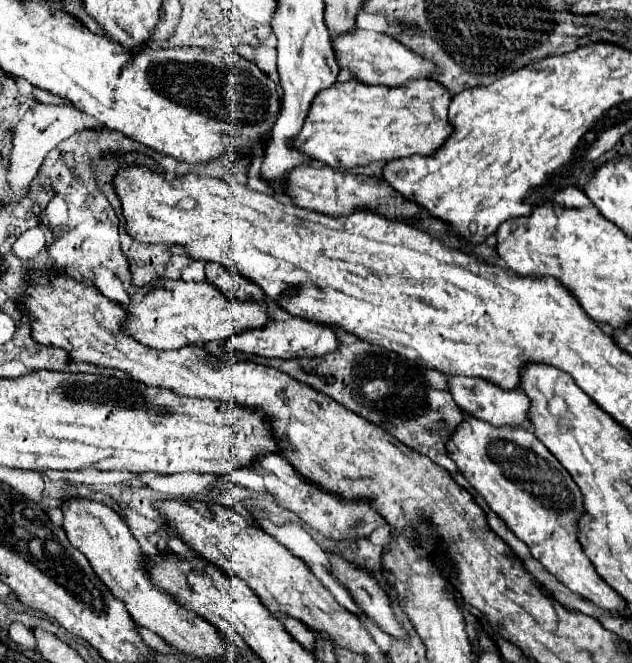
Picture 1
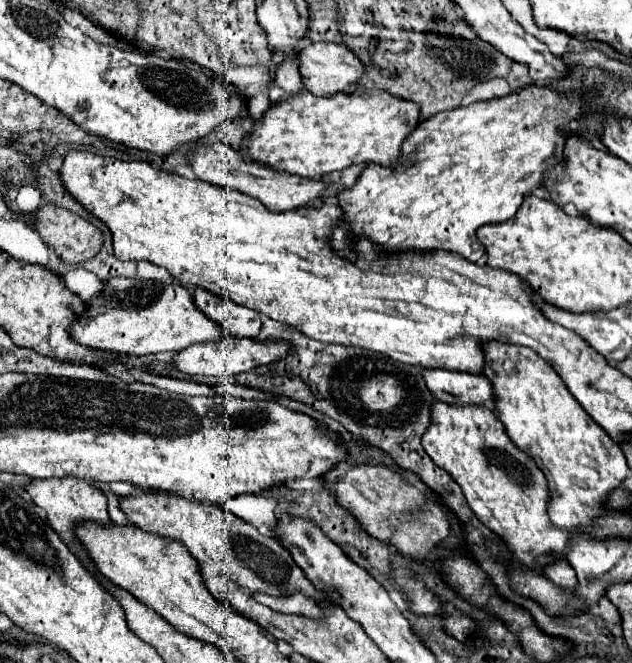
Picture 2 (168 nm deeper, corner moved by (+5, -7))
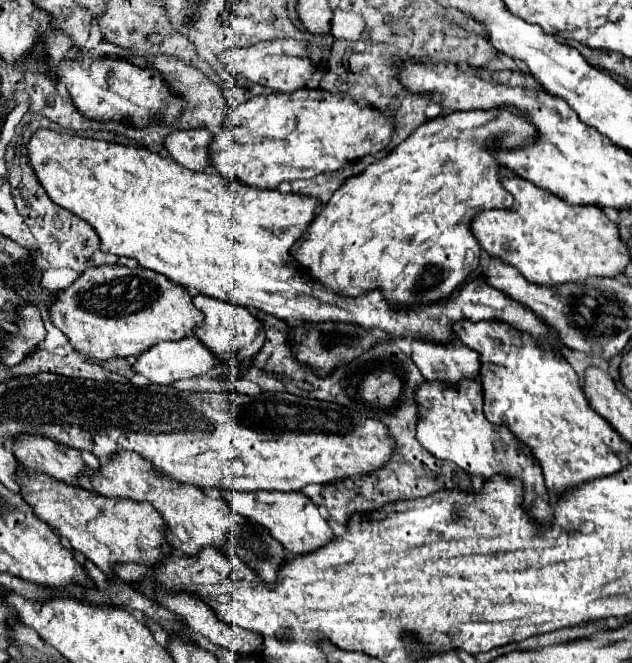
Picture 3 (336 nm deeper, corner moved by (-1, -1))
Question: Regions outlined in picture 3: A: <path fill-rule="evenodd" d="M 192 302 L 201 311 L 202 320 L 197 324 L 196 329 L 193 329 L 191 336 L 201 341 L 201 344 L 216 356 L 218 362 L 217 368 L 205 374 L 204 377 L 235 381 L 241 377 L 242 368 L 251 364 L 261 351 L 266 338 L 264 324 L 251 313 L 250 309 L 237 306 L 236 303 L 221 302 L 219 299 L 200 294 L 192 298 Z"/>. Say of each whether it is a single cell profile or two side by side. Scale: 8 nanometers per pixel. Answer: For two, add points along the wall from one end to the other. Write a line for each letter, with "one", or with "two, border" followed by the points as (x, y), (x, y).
A: one

